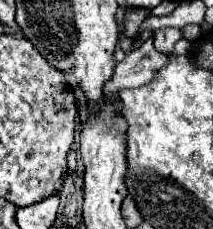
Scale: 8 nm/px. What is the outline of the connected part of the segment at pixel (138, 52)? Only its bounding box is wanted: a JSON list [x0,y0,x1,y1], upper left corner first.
[104,38,168,96]

